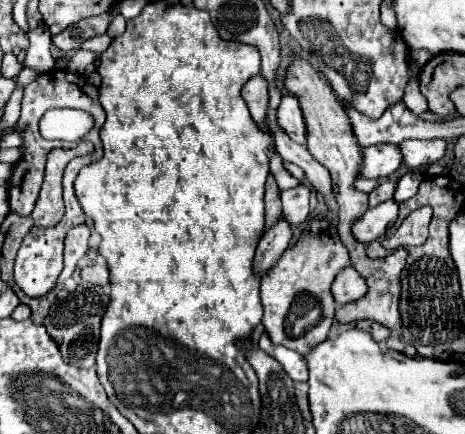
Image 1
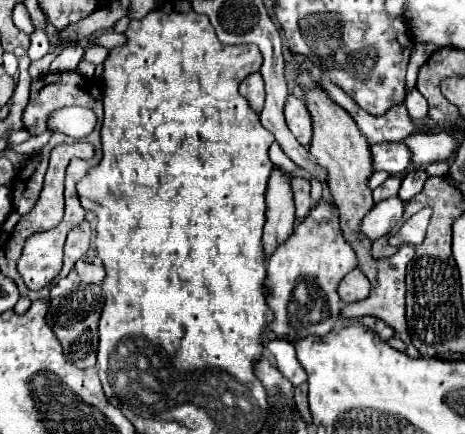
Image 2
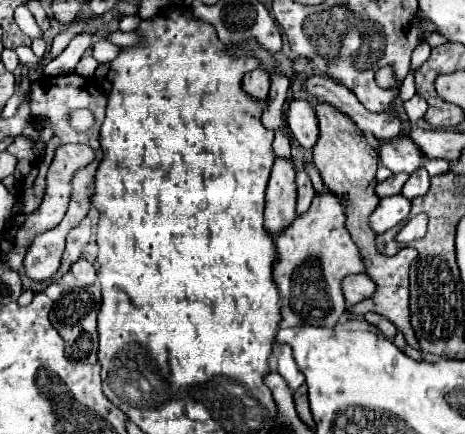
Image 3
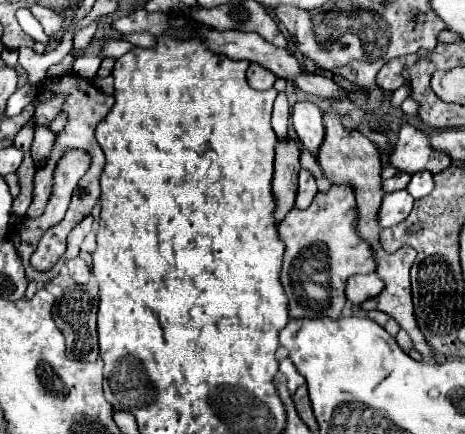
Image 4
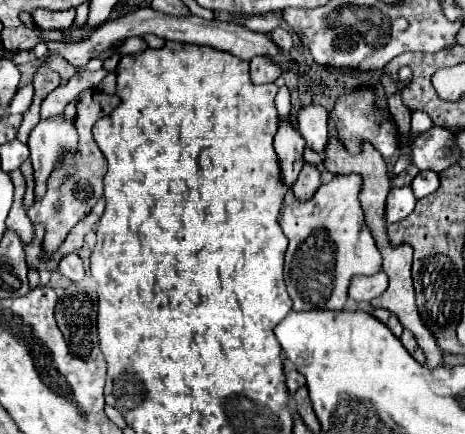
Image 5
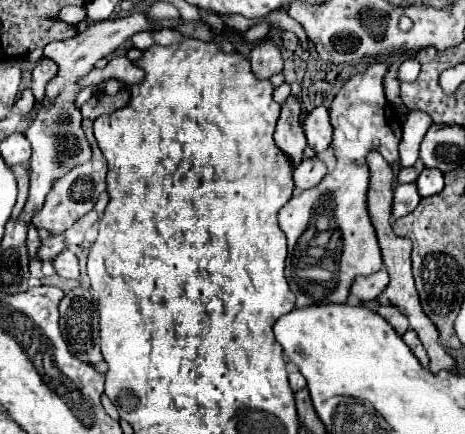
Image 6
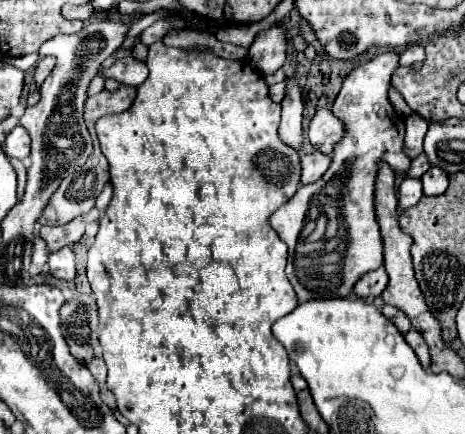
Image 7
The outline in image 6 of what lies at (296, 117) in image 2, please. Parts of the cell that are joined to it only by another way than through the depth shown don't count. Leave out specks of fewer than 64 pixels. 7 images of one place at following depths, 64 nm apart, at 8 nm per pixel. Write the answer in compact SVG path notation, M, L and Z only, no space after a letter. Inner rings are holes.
M314 108L302 122L304 134L308 138L308 146L314 152L324 152L332 142L332 124L328 120L326 108Z

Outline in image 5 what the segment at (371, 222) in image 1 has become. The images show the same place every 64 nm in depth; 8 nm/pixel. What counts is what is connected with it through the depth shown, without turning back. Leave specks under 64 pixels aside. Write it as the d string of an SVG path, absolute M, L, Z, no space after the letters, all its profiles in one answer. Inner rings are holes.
M392 188L388 194L388 204L386 204L386 224L400 222L404 220L416 206L416 198L412 194L412 188Z

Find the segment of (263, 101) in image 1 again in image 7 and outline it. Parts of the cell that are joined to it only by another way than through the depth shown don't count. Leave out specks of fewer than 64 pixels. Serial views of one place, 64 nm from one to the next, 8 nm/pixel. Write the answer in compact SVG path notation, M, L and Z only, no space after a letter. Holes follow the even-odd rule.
M274 26L256 36L248 50L248 62L252 68L256 68L256 72L260 72L260 76L274 74L286 62L286 46L288 40L284 28Z

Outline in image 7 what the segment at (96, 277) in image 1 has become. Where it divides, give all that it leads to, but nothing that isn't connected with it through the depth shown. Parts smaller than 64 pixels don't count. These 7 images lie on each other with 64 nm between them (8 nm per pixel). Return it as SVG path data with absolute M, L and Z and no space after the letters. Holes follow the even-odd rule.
M64 246L58 252L52 252L48 258L50 274L60 280L74 280L76 278L76 264L74 264L74 252Z

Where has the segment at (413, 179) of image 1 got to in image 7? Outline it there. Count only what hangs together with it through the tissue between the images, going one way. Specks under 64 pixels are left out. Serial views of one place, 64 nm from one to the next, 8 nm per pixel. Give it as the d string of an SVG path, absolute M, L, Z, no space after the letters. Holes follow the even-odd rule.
M432 166L420 180L424 196L440 196L448 188L448 174L438 166Z

